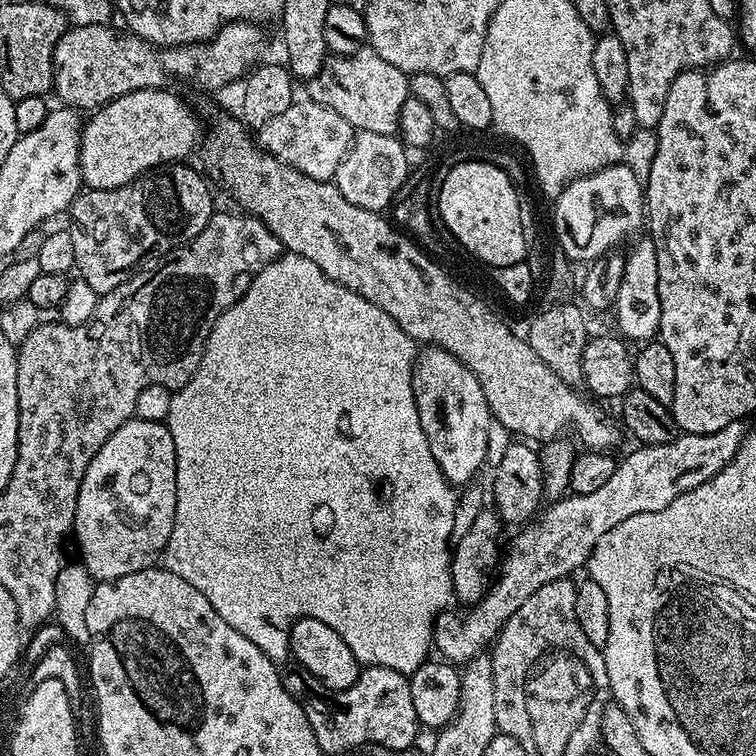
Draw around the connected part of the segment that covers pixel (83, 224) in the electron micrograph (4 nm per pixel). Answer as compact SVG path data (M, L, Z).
M177 162L153 168L117 188L81 191L70 209L79 279L90 282L95 292L112 292L118 283L116 275L135 269L155 244L179 246L202 234L214 211L209 181L205 180L188 162Z

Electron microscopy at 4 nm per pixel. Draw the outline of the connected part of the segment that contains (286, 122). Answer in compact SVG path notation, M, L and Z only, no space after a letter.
M311 98L303 99L297 99L290 110L263 124L258 130L258 143L263 151L271 152L283 164L289 164L302 174L315 180L331 181L350 150L354 130L350 122L330 110L330 106L322 106Z

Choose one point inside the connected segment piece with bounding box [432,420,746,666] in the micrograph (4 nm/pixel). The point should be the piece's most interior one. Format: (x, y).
(561, 538)

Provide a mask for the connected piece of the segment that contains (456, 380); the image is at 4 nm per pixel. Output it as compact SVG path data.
M435 346L425 347L423 351L414 360L412 389L426 442L430 442L430 450L449 484L471 485L476 471L488 456L488 435L494 429L494 417L488 408L486 394L482 394L476 375L454 358L454 354Z

